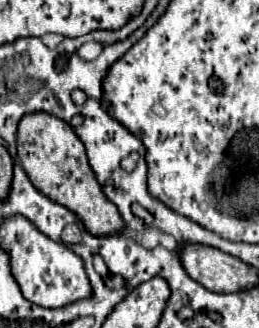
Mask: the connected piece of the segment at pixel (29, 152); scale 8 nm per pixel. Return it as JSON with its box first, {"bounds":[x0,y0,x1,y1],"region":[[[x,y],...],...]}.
{"bounds":[17,112,125,236],"region":[[[47,112],[25,114],[17,128],[17,158],[35,188],[51,200],[73,210],[91,234],[107,236],[125,228],[117,208],[105,198],[101,186],[95,180],[83,142],[75,136],[73,128],[65,120]]]}

